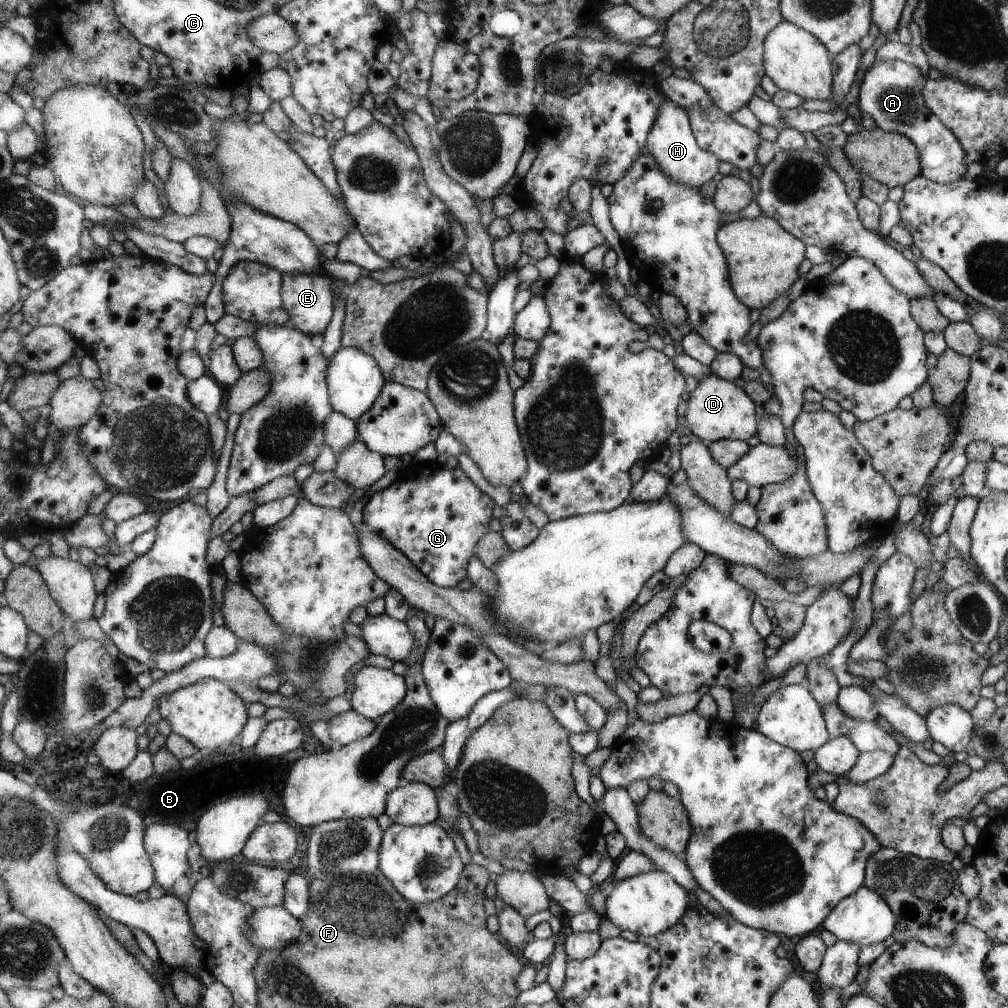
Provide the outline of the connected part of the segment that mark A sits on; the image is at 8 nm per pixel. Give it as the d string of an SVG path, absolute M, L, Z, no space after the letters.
M882 60L873 62L866 71L858 92L858 111L869 115L878 128L907 136L919 149L922 178L934 184L950 184L960 180L968 165L966 152L962 150L958 137L928 109L924 96L920 94L920 84L928 80L924 70L901 60Z

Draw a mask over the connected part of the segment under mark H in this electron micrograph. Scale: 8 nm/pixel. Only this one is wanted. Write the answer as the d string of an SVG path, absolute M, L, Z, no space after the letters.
M671 101L660 106L655 126L652 126L645 146L648 152L655 157L656 164L664 170L666 176L672 176L672 180L684 186L690 186L690 188L700 188L704 182L716 176L718 166L720 166L719 157L699 144L694 129L691 127L687 110Z

